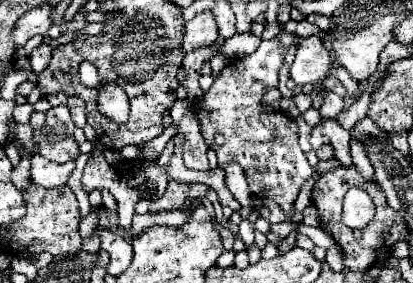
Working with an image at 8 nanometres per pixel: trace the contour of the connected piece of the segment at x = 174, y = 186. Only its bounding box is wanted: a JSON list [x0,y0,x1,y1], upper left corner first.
[148,179,190,213]

